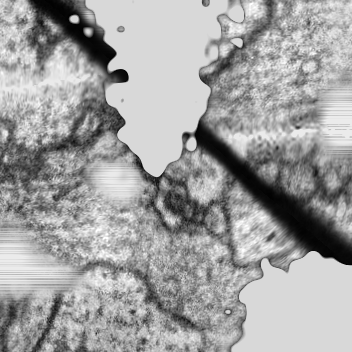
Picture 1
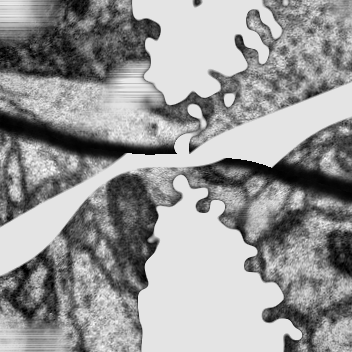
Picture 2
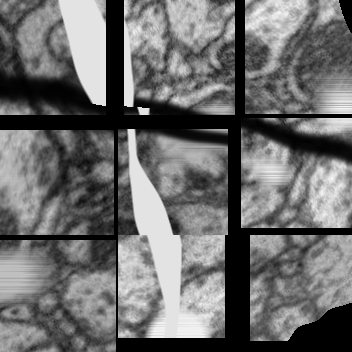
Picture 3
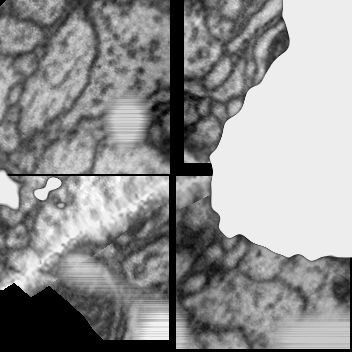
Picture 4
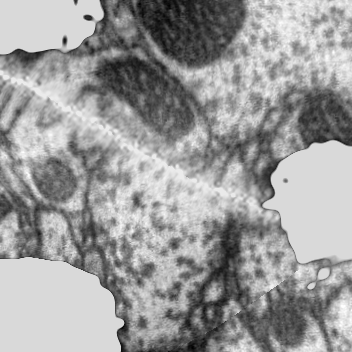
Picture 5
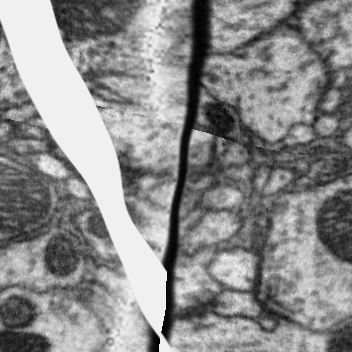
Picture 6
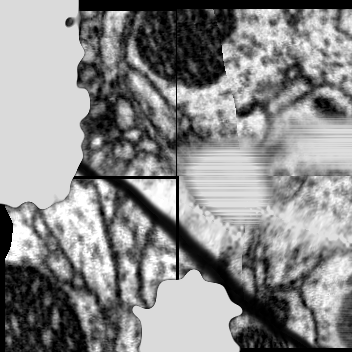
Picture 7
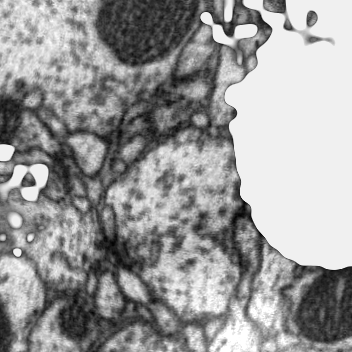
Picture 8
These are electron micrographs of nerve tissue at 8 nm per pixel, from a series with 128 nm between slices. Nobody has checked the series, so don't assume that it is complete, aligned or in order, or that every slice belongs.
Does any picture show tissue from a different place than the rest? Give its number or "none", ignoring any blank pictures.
1

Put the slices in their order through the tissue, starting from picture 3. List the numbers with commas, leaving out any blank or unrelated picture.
3, 6, 4, 7, 8, 5, 2

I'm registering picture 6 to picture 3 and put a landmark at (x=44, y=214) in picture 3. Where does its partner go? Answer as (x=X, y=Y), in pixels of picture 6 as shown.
(x=298, y=205)

